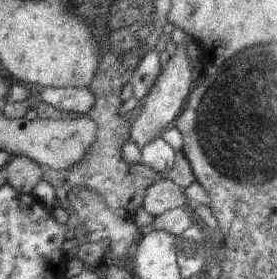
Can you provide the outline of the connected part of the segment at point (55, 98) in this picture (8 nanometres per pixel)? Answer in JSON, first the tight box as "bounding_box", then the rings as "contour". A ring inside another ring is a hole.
{"bounding_box":[38,87,95,115],"contour":[[[45,87],[38,95],[41,102],[54,109],[69,111],[74,115],[83,115],[95,105],[95,97],[89,88],[50,88]]]}

